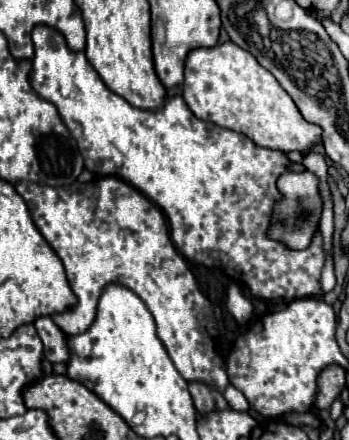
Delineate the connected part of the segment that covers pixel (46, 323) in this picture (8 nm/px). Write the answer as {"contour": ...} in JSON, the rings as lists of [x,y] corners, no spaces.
{"contour":[[[40,317],[34,323],[38,337],[44,343],[44,357],[50,363],[68,363],[70,361],[70,347],[66,341],[66,335],[56,327],[56,323],[50,317]]]}

